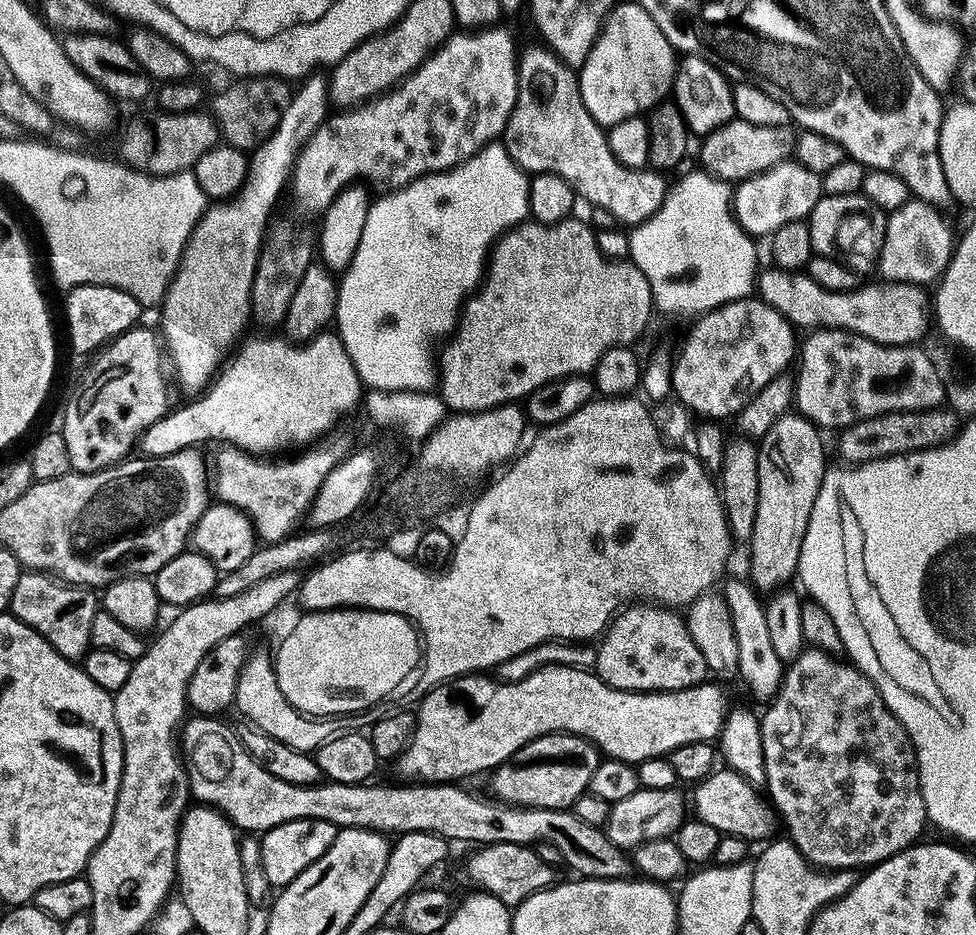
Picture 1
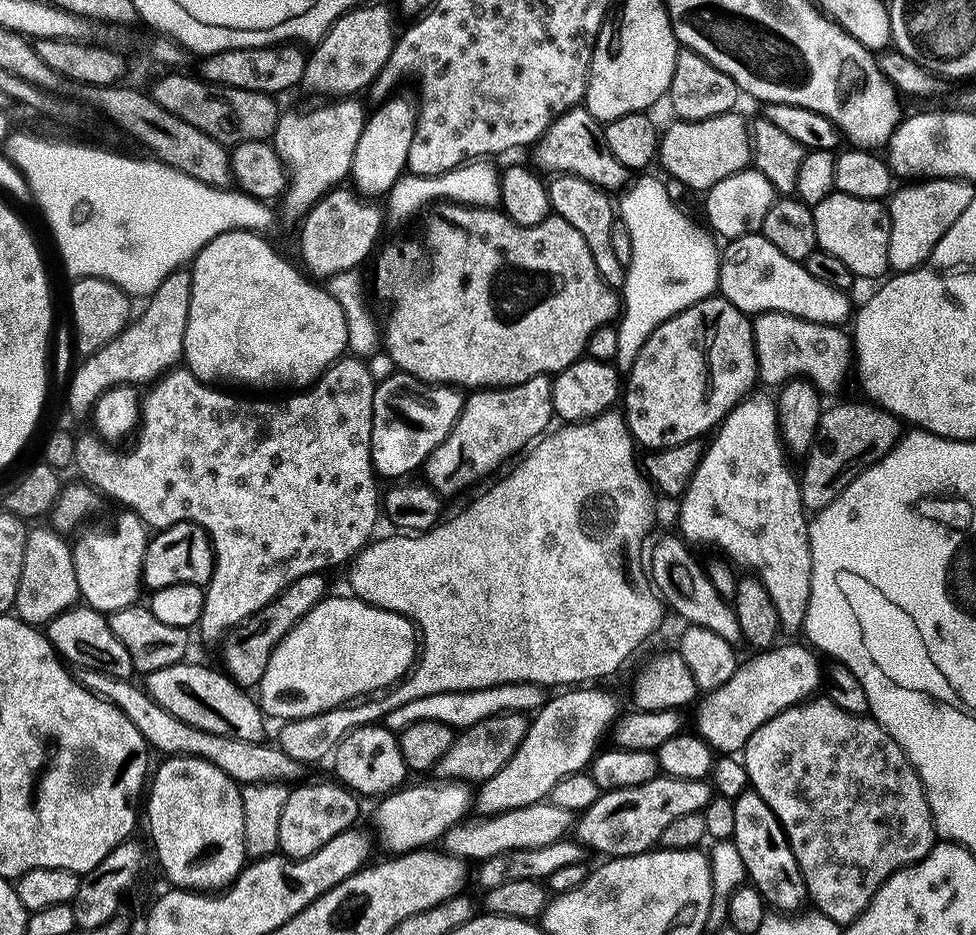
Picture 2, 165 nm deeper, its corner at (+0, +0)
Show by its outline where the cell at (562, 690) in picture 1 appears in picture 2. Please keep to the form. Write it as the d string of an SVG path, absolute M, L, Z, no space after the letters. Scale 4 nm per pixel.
M788 644L785 648L777 646L771 652L753 655L753 660L745 659L724 686L709 691L699 701L695 709L695 731L709 744L713 753L743 753L750 738L754 738L766 722L778 718L778 714L786 710L800 707L819 693L816 691L820 683L824 684L826 680L825 673L820 673L821 657L811 647L801 644Z

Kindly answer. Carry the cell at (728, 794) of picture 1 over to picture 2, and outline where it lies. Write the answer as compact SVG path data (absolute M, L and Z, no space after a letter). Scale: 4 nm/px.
M661 775L646 786L634 786L617 792L604 792L588 812L579 817L574 836L579 843L593 853L601 852L604 858L641 856L659 845L666 826L686 814L698 814L711 806L714 788L702 780L676 780L673 776Z

